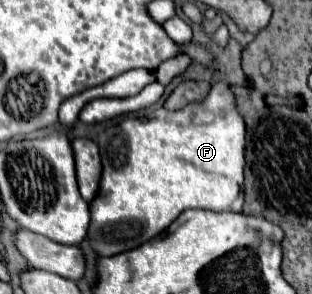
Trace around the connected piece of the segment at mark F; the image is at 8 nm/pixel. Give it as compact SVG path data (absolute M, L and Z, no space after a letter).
M218 81L210 87L206 99L198 105L190 103L180 111L156 109L146 117L124 119L106 127L98 135L98 147L102 157L102 181L98 197L92 201L92 225L88 241L102 257L118 255L140 247L152 237L160 235L170 223L186 209L210 209L210 211L240 211L244 203L244 149L246 127L242 115L236 111L236 99L230 85Z

